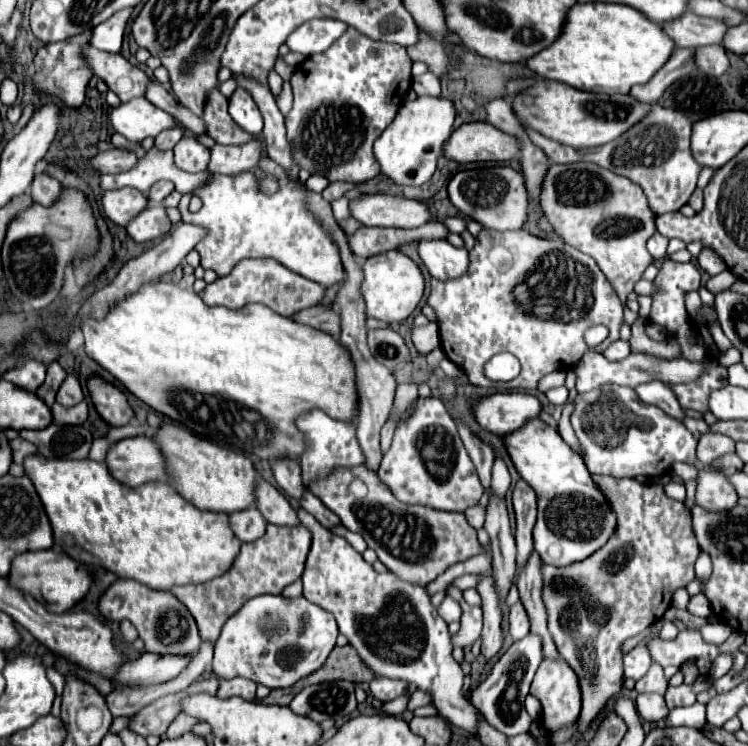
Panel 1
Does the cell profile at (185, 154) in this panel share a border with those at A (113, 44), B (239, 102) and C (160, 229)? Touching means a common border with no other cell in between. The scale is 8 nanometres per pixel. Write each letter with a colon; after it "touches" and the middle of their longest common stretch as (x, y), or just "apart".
A: apart
B: apart
C: apart

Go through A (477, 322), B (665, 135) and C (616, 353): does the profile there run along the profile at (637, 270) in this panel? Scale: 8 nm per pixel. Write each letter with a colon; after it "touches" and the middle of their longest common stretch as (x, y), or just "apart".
A: touches (594, 262)
B: touches (616, 174)
C: apart

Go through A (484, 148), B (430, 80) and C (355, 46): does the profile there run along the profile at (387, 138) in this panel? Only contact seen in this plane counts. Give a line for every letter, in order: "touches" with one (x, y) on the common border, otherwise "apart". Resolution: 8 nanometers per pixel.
A: touches (446, 140)
B: touches (428, 95)
C: touches (381, 134)

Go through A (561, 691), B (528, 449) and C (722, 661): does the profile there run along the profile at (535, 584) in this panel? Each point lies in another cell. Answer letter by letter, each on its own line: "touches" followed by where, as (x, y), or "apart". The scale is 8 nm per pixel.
A: touches (551, 658)
B: touches (538, 555)
C: apart

